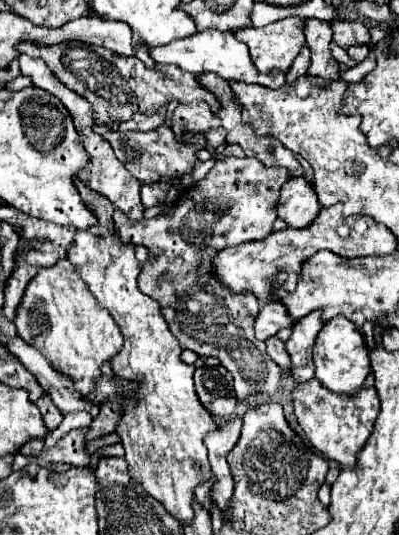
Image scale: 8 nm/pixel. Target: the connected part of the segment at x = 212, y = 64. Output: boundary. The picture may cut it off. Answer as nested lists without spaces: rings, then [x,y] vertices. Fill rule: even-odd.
[[[202,30],[196,32],[188,38],[180,38],[174,40],[166,46],[156,46],[156,48],[148,48],[150,56],[154,62],[158,64],[176,64],[178,68],[192,72],[192,74],[202,74],[202,72],[216,72],[218,76],[222,76],[224,80],[242,80],[242,82],[250,82],[250,84],[260,84],[266,88],[272,88],[272,84],[266,82],[274,82],[274,88],[280,88],[286,80],[284,80],[284,72],[258,72],[258,68],[254,68],[254,62],[248,54],[246,44],[238,42],[234,38],[232,32],[218,32],[218,30]]]

